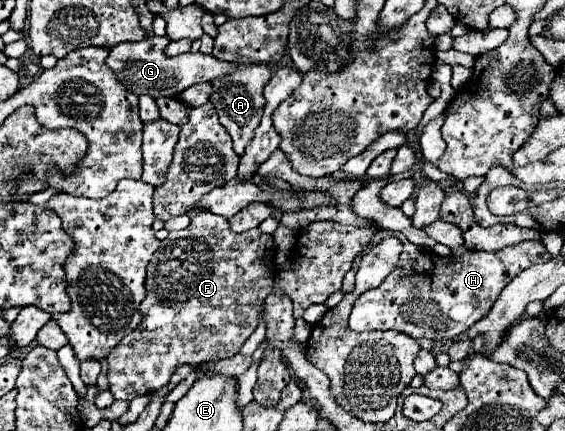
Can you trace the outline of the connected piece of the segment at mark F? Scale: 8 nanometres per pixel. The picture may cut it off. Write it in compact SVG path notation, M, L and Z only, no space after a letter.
M200 212L190 220L188 228L170 232L168 238L160 242L160 248L154 252L154 258L148 264L148 294L140 306L144 320L140 328L128 334L108 356L108 382L114 398L130 402L134 396L146 394L148 390L154 392L162 388L182 364L198 366L238 354L242 344L256 330L264 298L274 288L274 250L276 246L270 234L257 229L234 234L226 218L210 212Z

